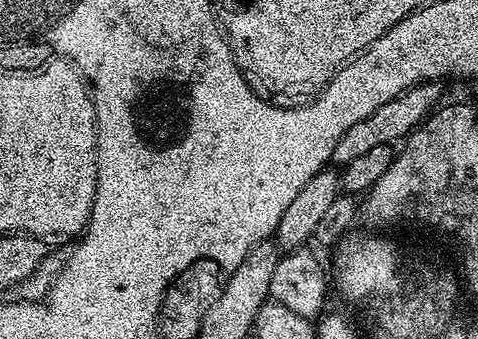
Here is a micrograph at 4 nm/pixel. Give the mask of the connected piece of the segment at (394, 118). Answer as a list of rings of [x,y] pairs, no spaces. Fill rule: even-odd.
[[[422,82],[418,86],[400,92],[400,96],[388,100],[388,104],[380,104],[380,108],[372,112],[372,116],[352,124],[352,128],[348,128],[348,132],[344,132],[340,140],[336,140],[336,148],[332,148],[330,162],[335,167],[343,168],[353,159],[358,159],[359,155],[371,151],[372,148],[401,143],[413,130],[417,130],[443,101],[440,87],[438,82]]]

